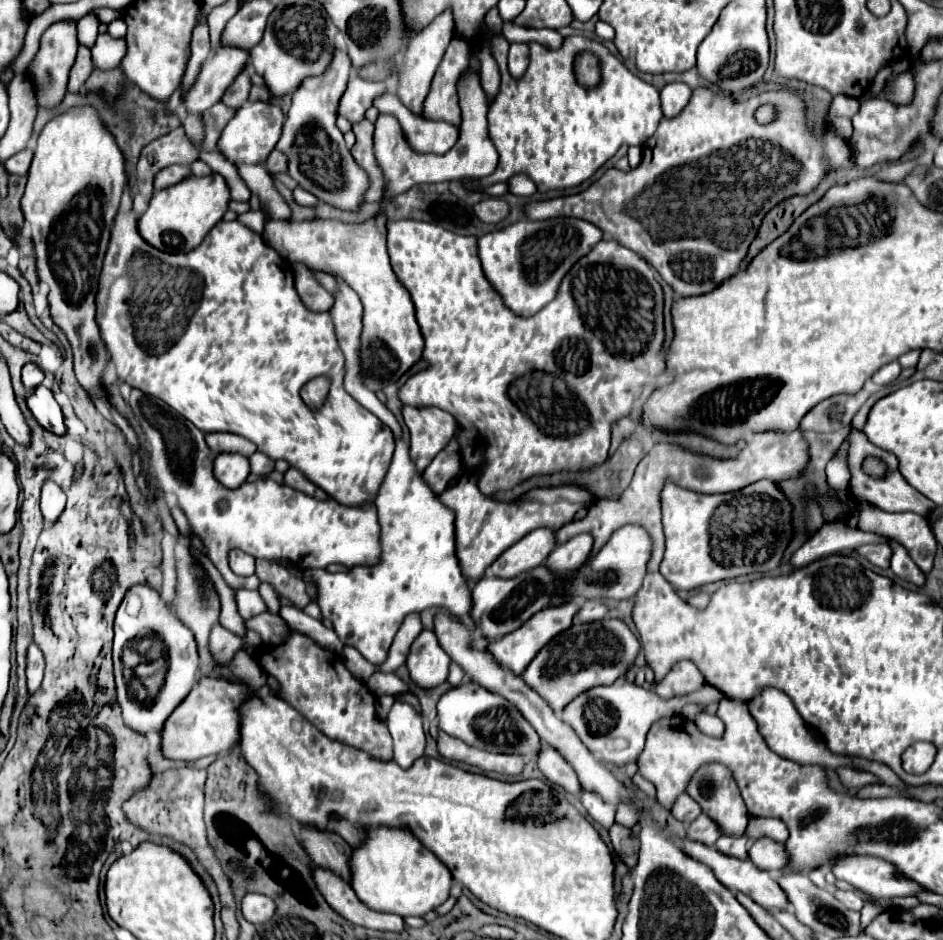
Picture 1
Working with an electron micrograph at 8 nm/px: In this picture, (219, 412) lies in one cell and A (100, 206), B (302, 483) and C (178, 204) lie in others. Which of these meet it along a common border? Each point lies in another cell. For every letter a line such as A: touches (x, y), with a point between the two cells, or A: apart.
A: touches (98, 286)
B: touches (310, 481)
C: touches (166, 251)

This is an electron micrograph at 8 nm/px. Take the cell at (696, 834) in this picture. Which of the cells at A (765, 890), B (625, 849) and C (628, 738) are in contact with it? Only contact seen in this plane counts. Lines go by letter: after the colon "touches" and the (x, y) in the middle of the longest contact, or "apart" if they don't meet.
A: touches (700, 842)
B: apart
C: apart

